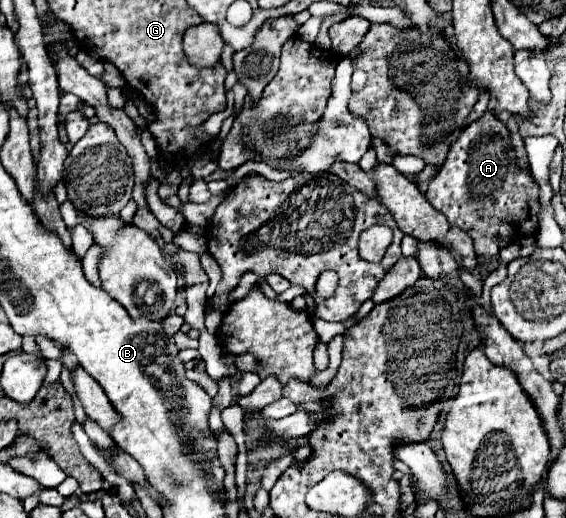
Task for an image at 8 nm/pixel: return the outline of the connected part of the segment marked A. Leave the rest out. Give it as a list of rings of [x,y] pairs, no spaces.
[[[490,110],[462,130],[446,162],[430,180],[426,198],[432,208],[446,216],[450,226],[464,230],[474,240],[480,262],[500,258],[498,240],[520,240],[524,234],[534,234],[540,224],[540,186],[530,170],[518,166],[510,130]]]

